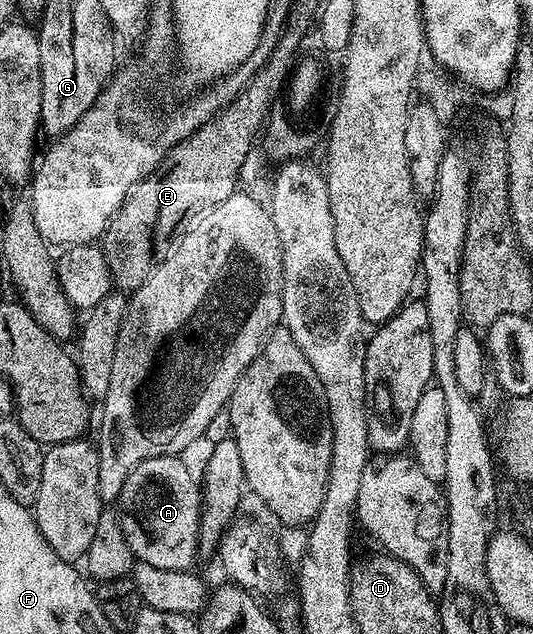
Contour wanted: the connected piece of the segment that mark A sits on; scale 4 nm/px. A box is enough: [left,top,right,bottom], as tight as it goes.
[117,456,201,572]

